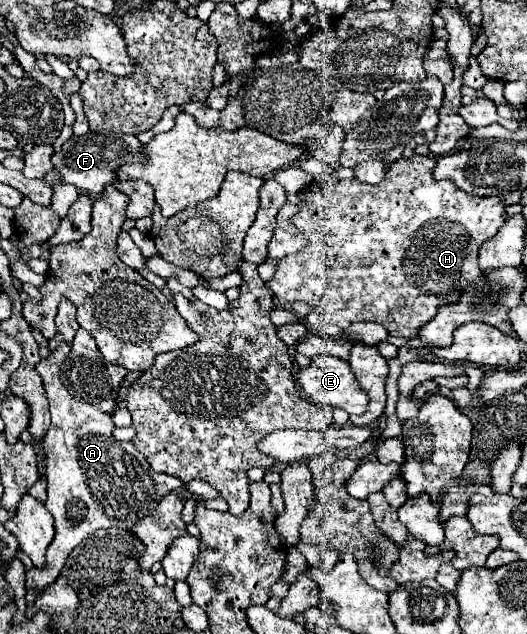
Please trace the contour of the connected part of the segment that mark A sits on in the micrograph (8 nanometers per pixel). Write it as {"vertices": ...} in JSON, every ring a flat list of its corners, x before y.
{"vertices":[[60,342,56,350,50,352,50,356,42,358,36,364,36,372,42,378,44,390,46,390,46,398,50,404,50,416,52,416,52,426,48,428,46,436,44,436,44,450,48,454,46,460,46,480,48,480,48,500,46,500,46,508,48,512,54,516,54,540,48,546,46,552,46,578,48,584,52,584,58,576,60,570,66,562,66,558,70,556,70,552,82,544,84,540,92,538,96,530,100,528,132,528,138,520,142,520,144,516,148,516,150,512,156,510,156,504,170,494,172,490,180,488,182,482,170,474,158,474,150,468,150,464,146,462,146,458,134,448,134,444,130,442,116,442,112,438,112,418,106,412,100,412,100,408,96,408,94,404,88,404,84,400,76,400,76,396,72,396,72,392,68,392,68,388,64,388,64,380,60,380,60,364,66,360,70,346,66,342]]}

